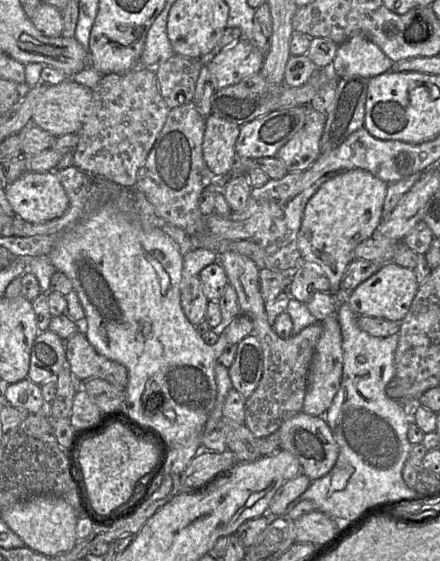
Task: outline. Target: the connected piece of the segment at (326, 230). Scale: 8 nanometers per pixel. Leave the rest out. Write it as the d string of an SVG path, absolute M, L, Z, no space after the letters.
M353 169L324 182L307 202L300 230L298 248L301 262L320 269L328 278L330 291L340 295L340 284L348 265L354 260L354 249L371 238L382 221L388 184L371 173Z

